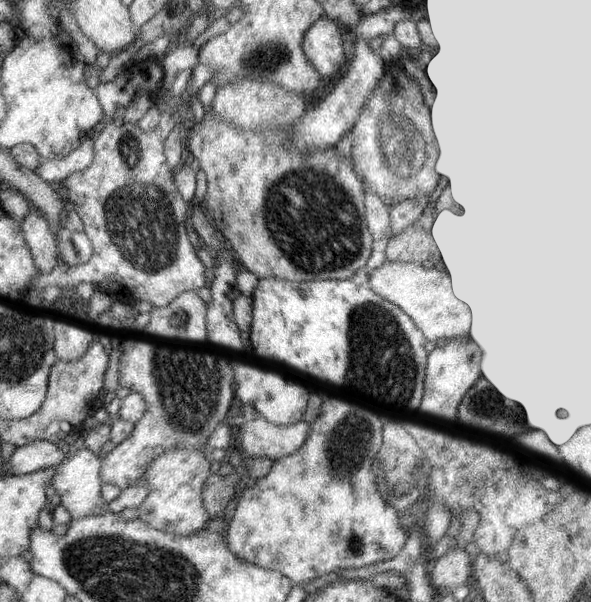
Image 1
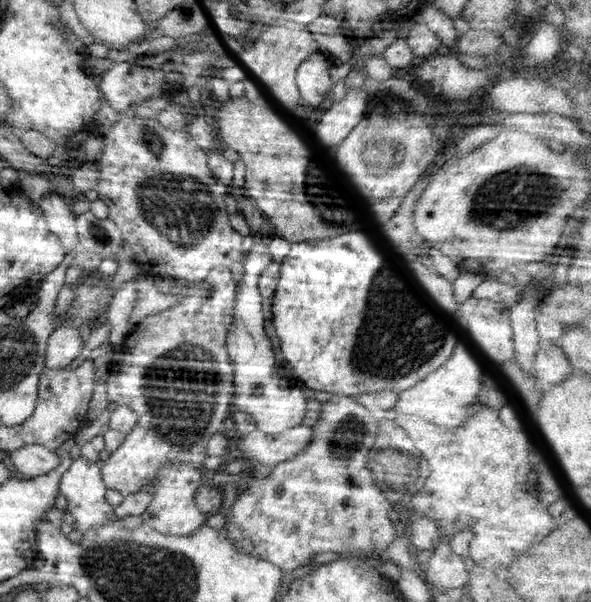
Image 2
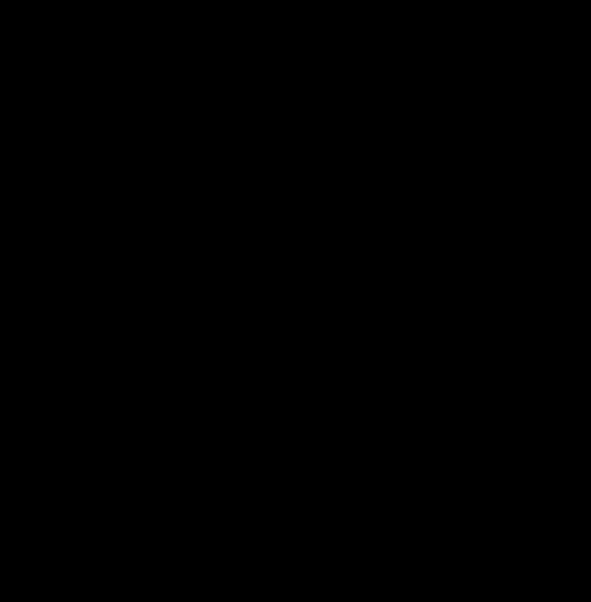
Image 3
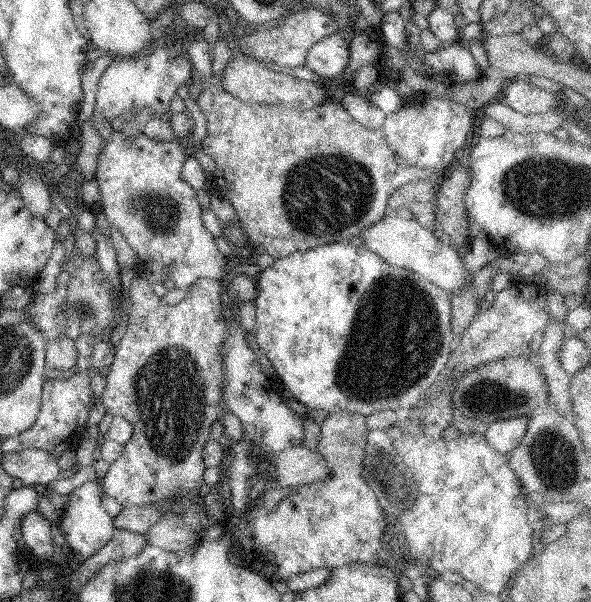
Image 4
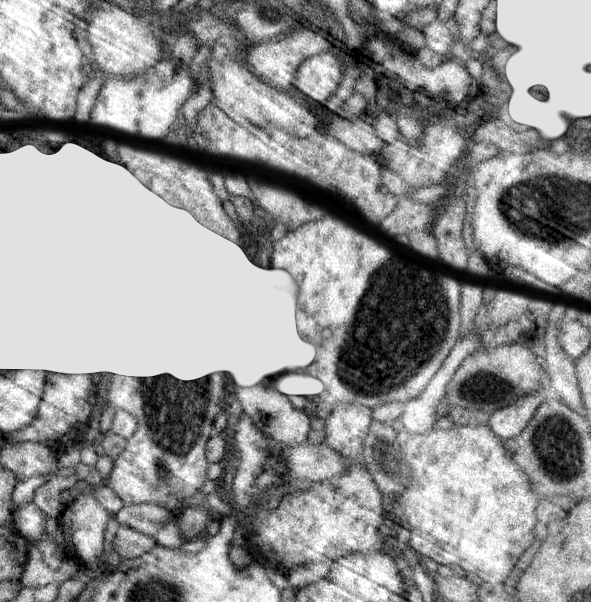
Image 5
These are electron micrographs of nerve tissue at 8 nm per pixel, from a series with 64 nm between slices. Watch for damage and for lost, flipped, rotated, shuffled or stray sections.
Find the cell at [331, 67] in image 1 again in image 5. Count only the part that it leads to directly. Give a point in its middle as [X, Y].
[320, 77]

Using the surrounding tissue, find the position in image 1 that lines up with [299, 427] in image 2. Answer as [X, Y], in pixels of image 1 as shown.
[305, 423]

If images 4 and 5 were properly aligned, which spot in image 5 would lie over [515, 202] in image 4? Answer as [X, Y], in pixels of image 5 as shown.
[509, 223]

